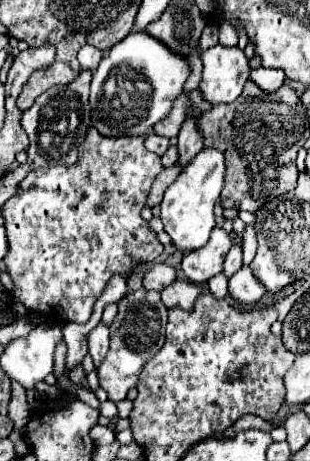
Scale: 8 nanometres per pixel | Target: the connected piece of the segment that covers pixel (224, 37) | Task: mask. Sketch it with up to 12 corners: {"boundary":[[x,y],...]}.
{"boundary":[[221,21],[219,43],[237,45],[237,31]]}

